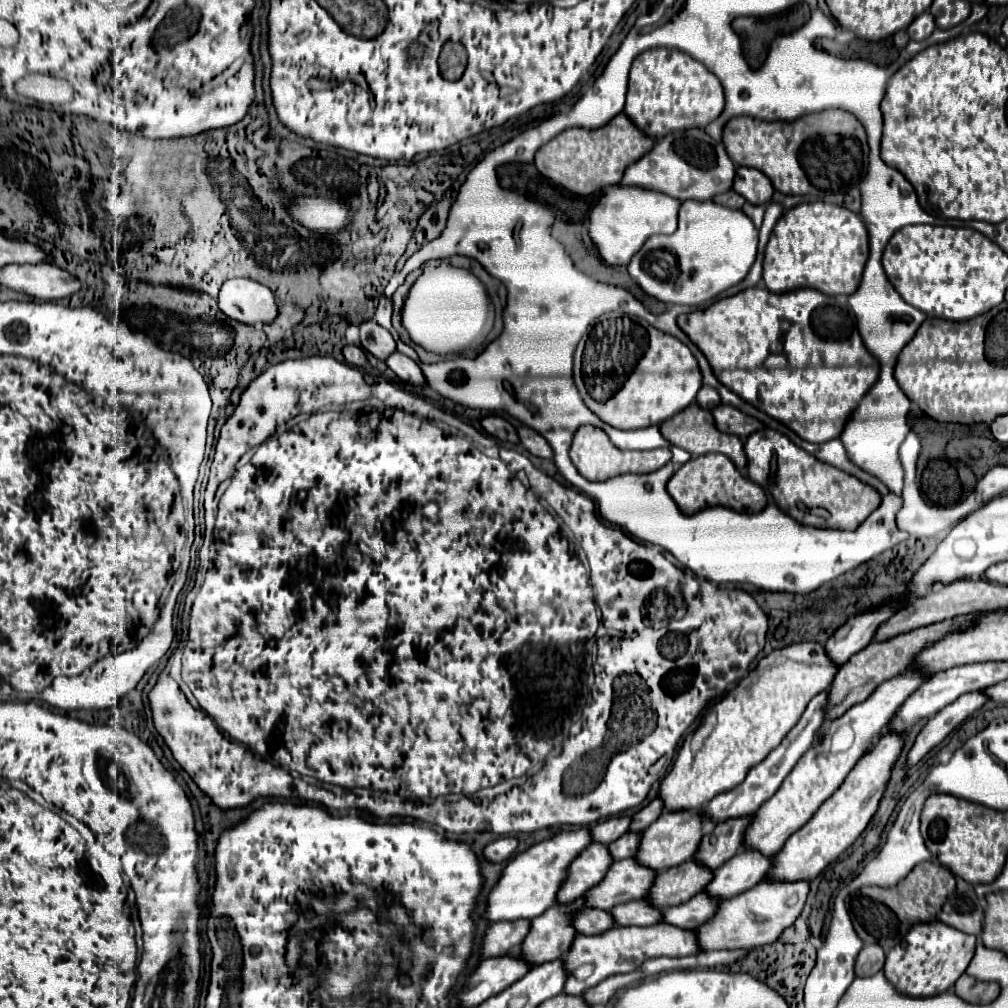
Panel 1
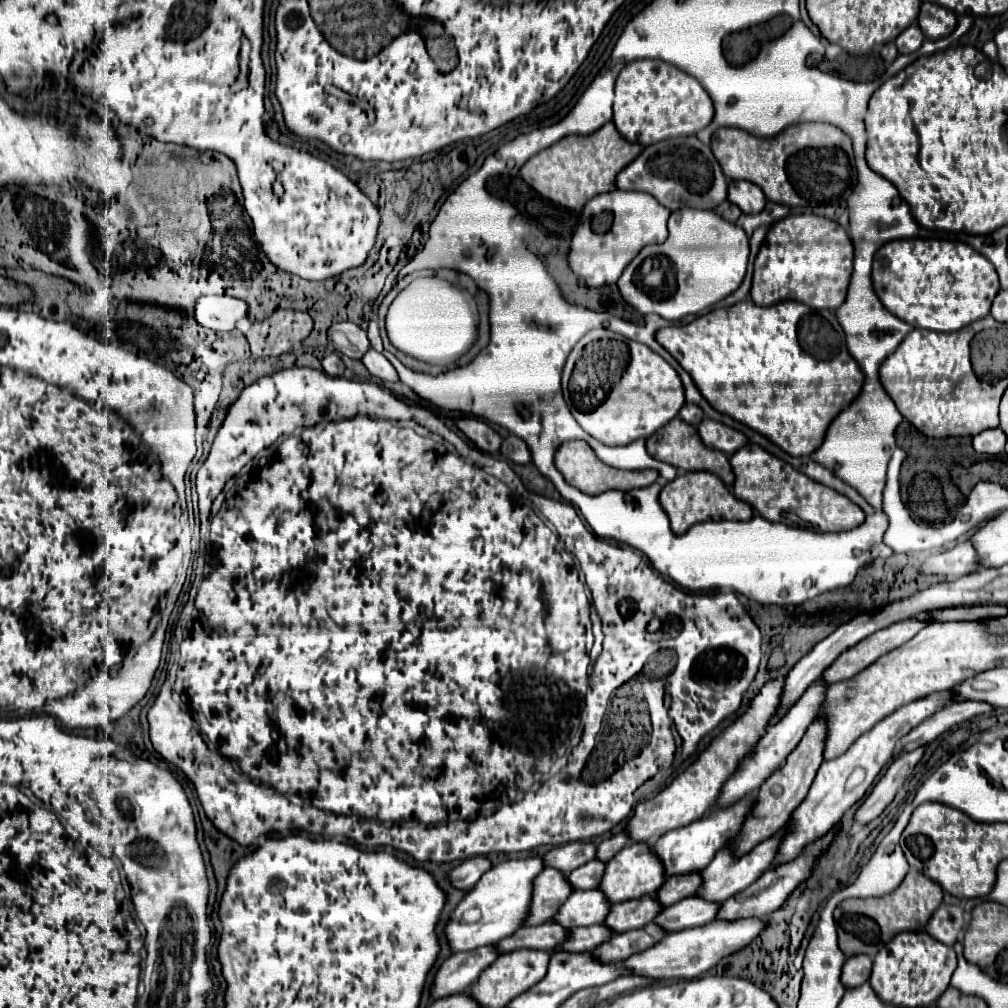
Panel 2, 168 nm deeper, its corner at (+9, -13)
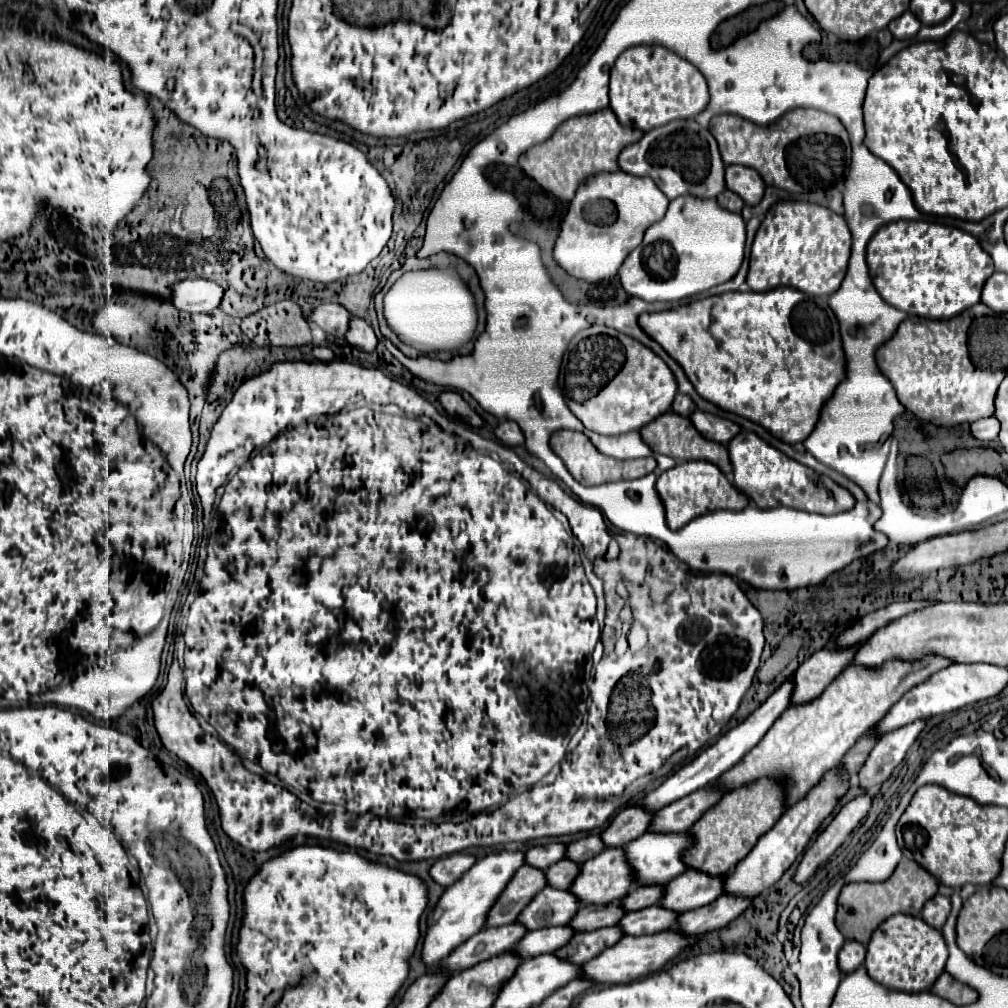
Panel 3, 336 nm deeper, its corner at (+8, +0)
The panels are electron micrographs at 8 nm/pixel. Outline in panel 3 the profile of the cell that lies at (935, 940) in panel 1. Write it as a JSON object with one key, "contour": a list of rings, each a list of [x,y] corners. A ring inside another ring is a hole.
{"contour":[[[894,914],[874,930],[870,944],[866,946],[864,966],[870,978],[886,988],[902,992],[922,992],[930,990],[936,978],[944,972],[946,958],[948,948],[940,930],[928,926],[922,918],[914,918],[908,914]]]}

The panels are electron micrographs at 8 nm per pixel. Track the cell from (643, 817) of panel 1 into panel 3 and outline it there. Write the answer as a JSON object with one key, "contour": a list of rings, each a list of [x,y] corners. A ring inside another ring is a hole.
{"contour":[[[586,836],[586,838],[580,838],[566,846],[566,858],[576,864],[584,864],[586,860],[600,854],[602,848],[604,848],[604,844],[600,842],[600,836]]]}

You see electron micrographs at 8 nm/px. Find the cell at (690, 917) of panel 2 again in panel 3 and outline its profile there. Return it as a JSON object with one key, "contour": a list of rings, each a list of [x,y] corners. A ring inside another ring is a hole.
{"contour":[[[650,906],[646,910],[638,910],[636,914],[624,914],[618,926],[624,936],[646,936],[668,930],[676,918],[678,914],[668,914],[666,910],[656,910],[656,906]]]}

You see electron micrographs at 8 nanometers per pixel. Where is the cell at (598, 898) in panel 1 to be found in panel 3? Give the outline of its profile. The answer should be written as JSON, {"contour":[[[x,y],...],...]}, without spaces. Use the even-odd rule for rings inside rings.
{"contour":[[[546,886],[520,912],[516,922],[530,932],[550,926],[566,926],[578,908],[580,902],[574,894],[570,894],[568,890],[552,890],[550,886]]]}

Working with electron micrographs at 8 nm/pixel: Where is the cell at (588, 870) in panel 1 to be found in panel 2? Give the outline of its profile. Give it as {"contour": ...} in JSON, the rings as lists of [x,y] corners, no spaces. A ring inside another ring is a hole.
{"contour":[[[545,867],[545,871],[539,873],[539,879],[535,879],[531,919],[527,919],[527,925],[543,925],[551,921],[573,891],[575,889],[571,887],[563,871]]]}

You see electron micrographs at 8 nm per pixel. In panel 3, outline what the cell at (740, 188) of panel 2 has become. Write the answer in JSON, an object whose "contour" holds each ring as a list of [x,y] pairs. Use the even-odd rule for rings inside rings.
{"contour":[[[726,166],[726,188],[738,194],[750,206],[758,204],[764,194],[764,182],[760,174],[748,166]]]}

